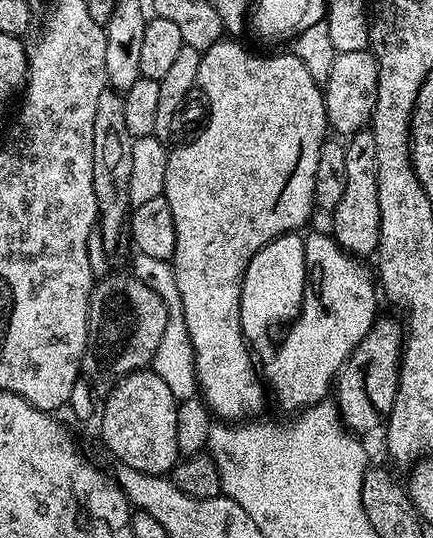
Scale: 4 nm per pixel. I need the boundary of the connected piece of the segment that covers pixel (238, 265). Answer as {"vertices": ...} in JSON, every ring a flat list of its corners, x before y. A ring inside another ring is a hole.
{"vertices":[[217,40,202,51,200,68,198,69,197,89,206,93,210,101,210,119,206,127,195,136,191,142,178,146,175,150,169,151,167,160,166,187,164,196,168,200,168,206,172,208,172,220,176,224,176,248,172,265,176,282,180,288,184,318,188,324,188,336,192,340,194,349,194,367,198,373,198,384,201,397,207,406,210,407,211,415,220,417,222,420,250,420,262,410,268,394,264,389,264,382,258,379,258,370,254,367,254,358,246,347,248,338,242,333,241,328,241,286,245,278,245,272,249,261,274,238,282,234,293,234,301,231,301,226,310,218,310,213,315,213,314,189,316,188,316,168,320,160,320,148,323,142,327,141,328,123,326,120,326,99,323,87,310,75,308,68,293,52,287,54,274,54,271,58,261,58,258,54,249,54,238,42,223,42]]}

